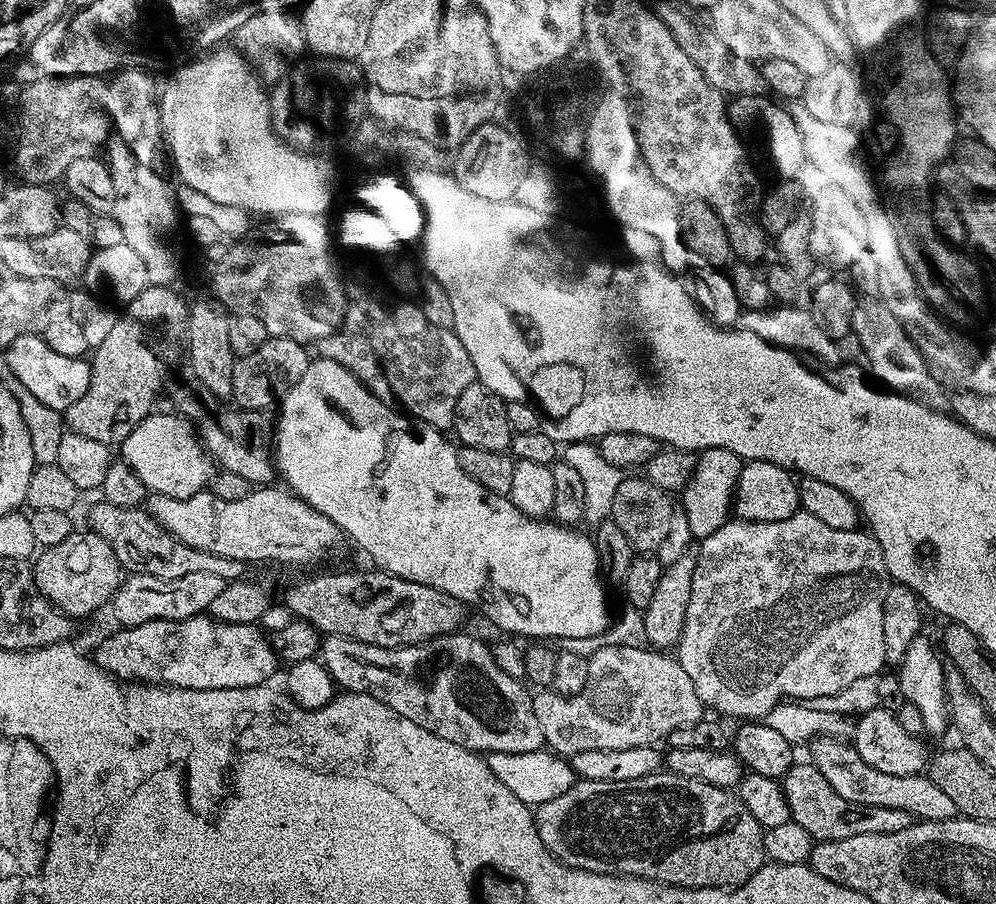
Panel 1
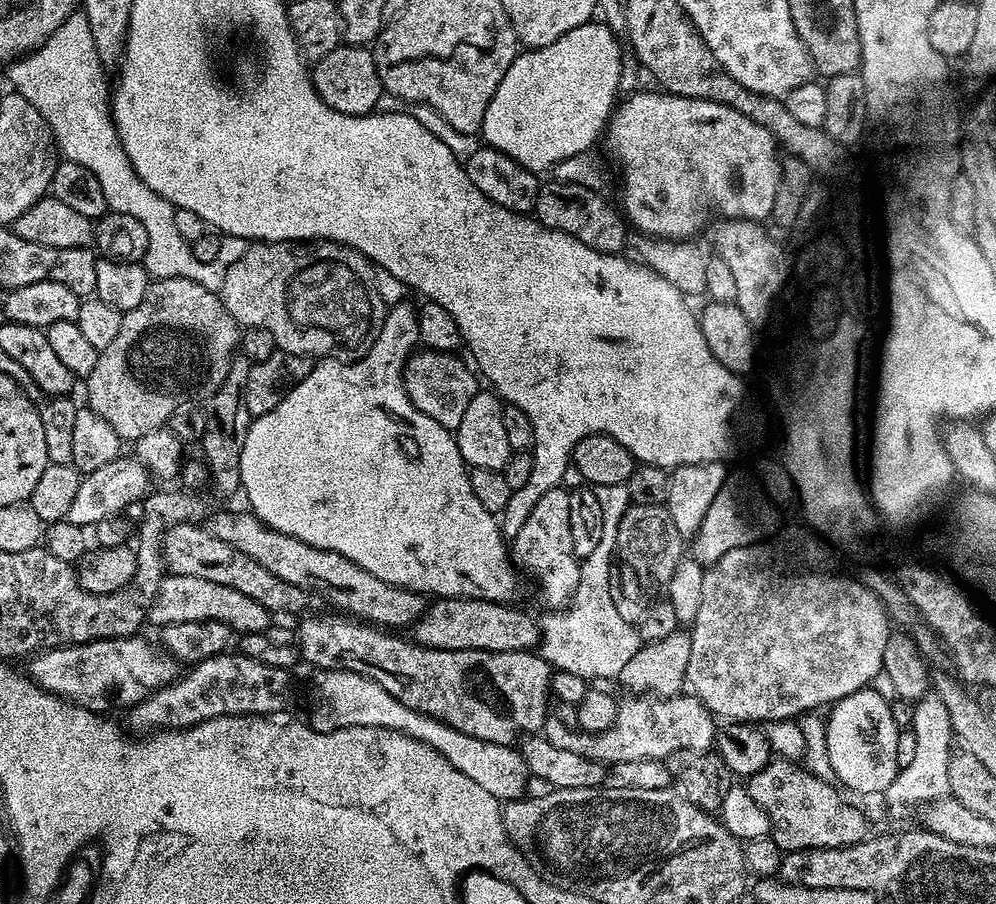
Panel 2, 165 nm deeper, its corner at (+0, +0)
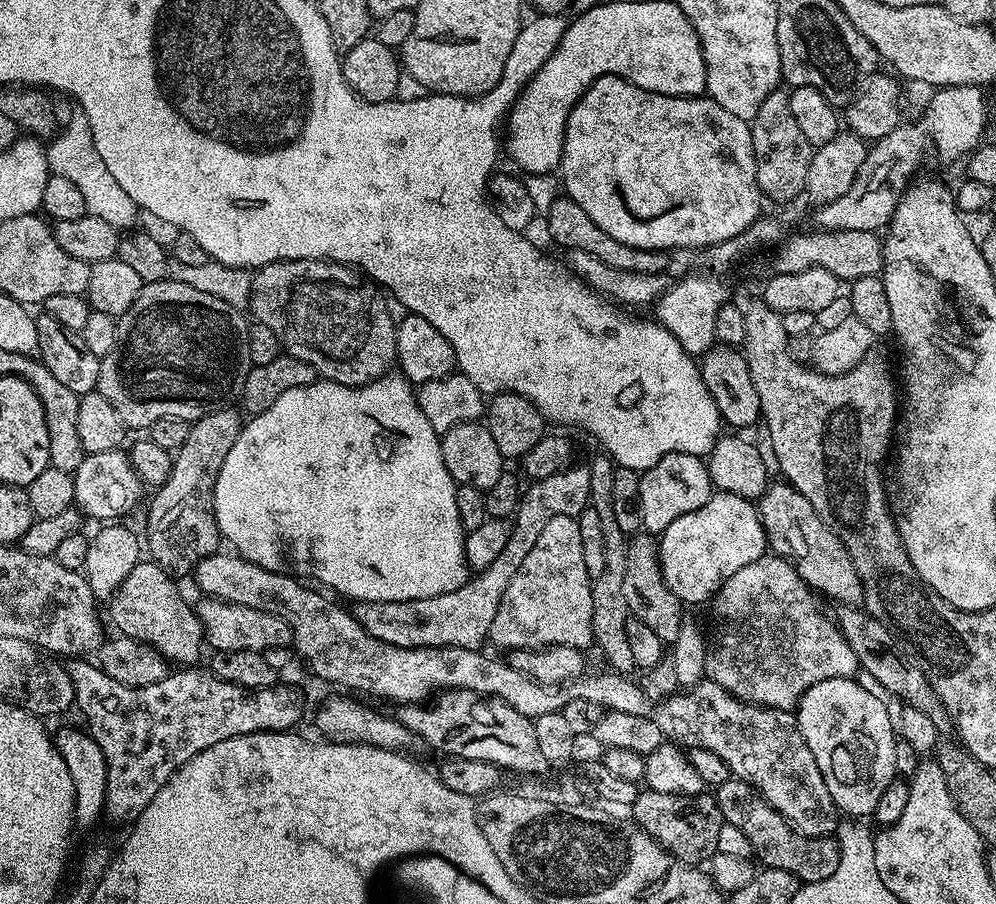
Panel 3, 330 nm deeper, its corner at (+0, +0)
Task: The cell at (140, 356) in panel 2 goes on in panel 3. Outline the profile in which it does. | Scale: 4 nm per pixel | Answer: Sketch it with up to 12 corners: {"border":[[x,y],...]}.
{"border":[[175,278],[119,317],[98,391],[129,429],[235,405],[249,321]]}

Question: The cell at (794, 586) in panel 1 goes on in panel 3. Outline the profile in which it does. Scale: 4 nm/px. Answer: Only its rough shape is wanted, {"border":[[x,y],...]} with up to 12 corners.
{"border":[[792,561],[716,593],[707,679],[792,712],[855,677],[854,650]]}

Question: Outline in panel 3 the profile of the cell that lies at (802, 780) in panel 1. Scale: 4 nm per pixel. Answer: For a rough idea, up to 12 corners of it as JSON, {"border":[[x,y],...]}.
{"border":[[744,780],[714,789],[765,868],[804,884],[838,870],[832,836],[804,836]]}

